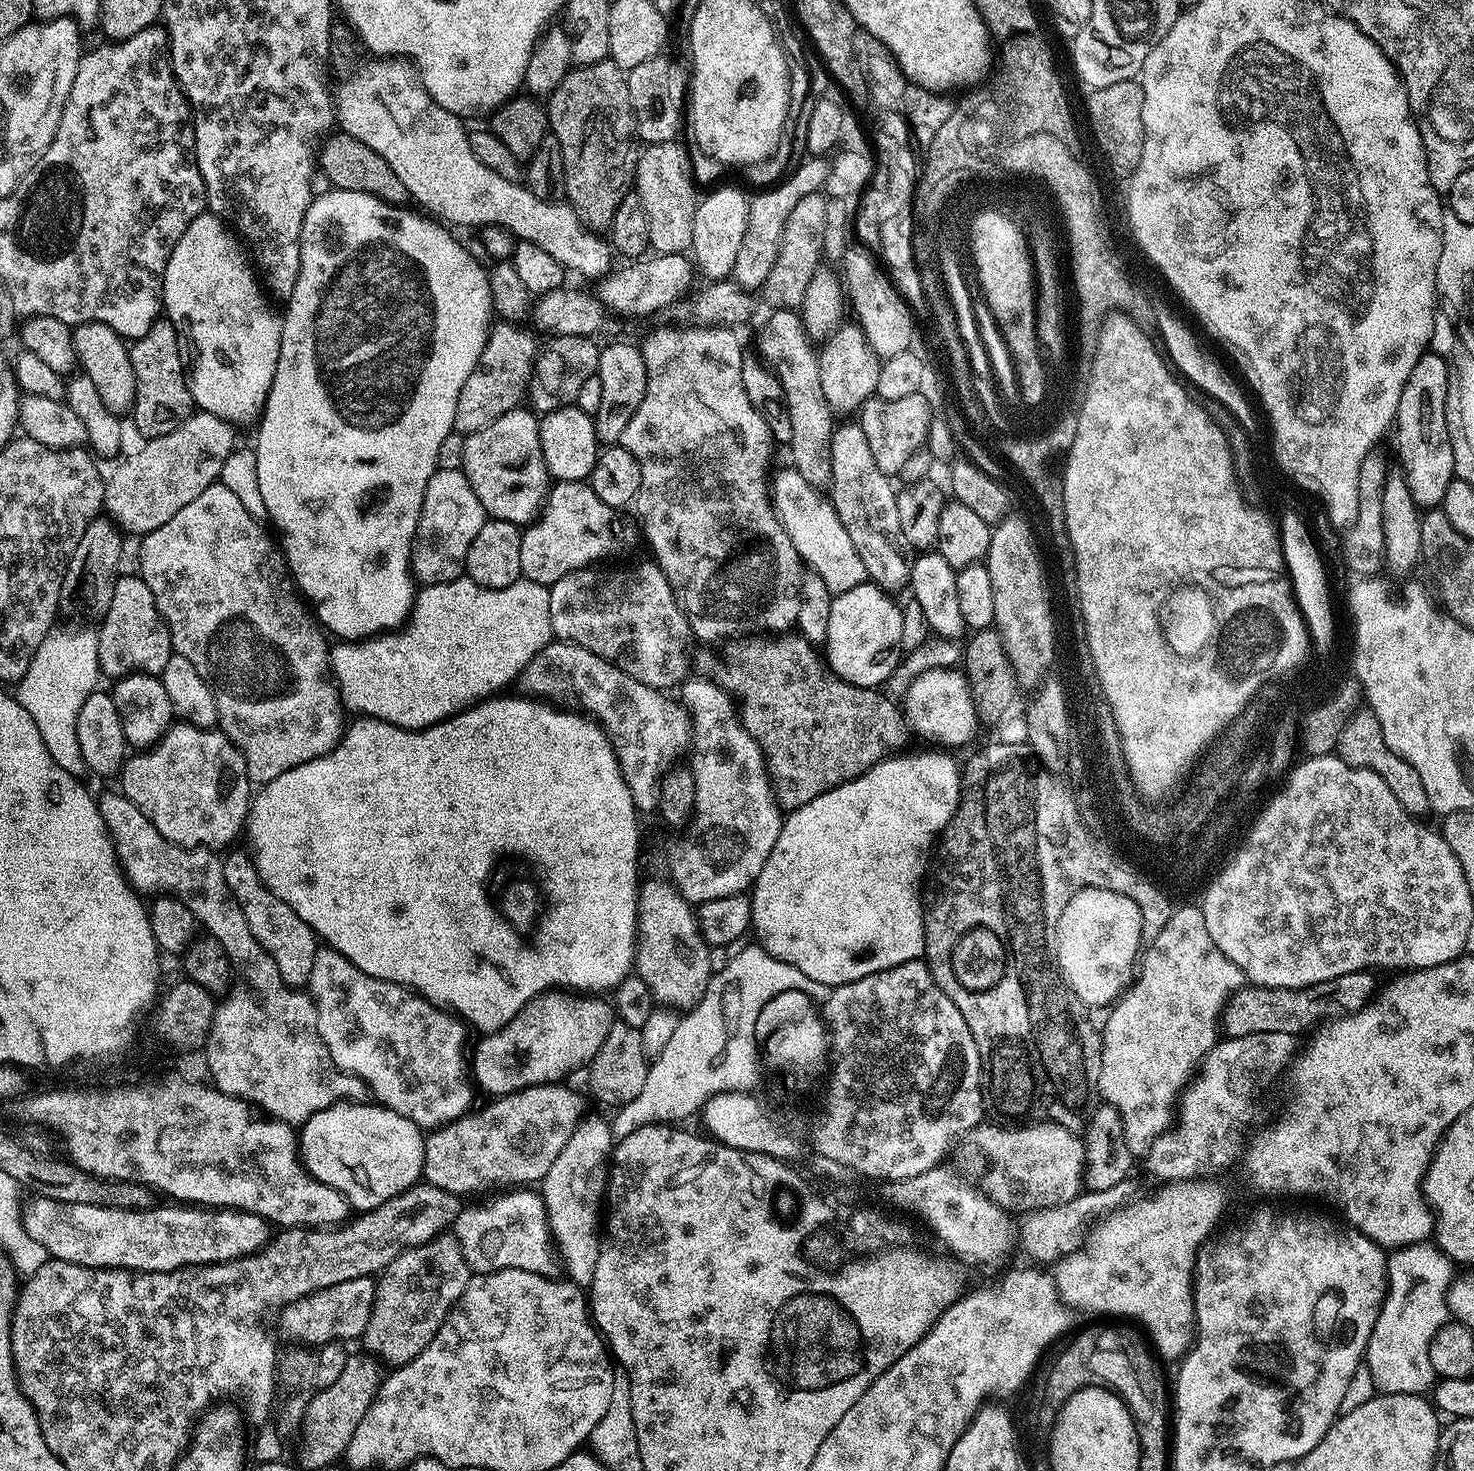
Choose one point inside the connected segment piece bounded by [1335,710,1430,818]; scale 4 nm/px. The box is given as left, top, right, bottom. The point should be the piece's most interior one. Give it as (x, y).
(1361, 745)

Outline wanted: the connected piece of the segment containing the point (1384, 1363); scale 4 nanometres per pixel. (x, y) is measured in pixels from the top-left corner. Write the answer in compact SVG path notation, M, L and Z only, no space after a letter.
M1426 1242L1395 1249L1388 1256L1388 1291L1372 1327L1364 1359L1381 1395L1423 1395L1435 1385L1438 1377L1430 1363L1429 1344L1450 1316L1447 1293L1454 1279L1452 1268L1454 1262L1449 1256L1437 1245Z

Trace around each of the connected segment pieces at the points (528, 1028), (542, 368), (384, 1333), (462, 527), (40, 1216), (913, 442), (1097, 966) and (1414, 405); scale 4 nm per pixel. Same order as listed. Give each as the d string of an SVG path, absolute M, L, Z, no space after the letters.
M568 990L542 992L526 1002L506 1026L481 1035L476 1058L472 1060L478 1084L480 1079L488 1096L495 1098L536 1084L563 1081L563 1076L570 1075L575 1068L591 1064L614 1023L613 1005L596 996L599 995L573 994Z
M552 336L549 344L537 351L532 364L532 378L528 382L526 400L537 414L553 412L575 405L578 390L586 378L596 375L600 361L599 343L591 336Z
M452 1234L435 1236L433 1240L428 1240L417 1248L408 1248L402 1254L398 1254L398 1258L394 1258L394 1262L390 1262L390 1266L386 1266L376 1280L374 1310L370 1314L370 1322L366 1322L366 1330L362 1337L363 1351L385 1365L392 1364L390 1366L393 1369L411 1362L418 1354L422 1354L422 1350L426 1350L426 1346L436 1337L442 1322L462 1298L473 1275L460 1244Z
M463 471L435 472L426 486L416 539L412 542L410 571L413 577L424 586L461 579L465 575L464 563L470 542L474 542L478 530L482 530L485 519L482 502L478 502L478 494L474 494Z
M33 1195L32 1201L23 1205L24 1229L34 1242L38 1242L47 1250L49 1257L54 1260L74 1262L78 1266L87 1268L128 1268L132 1272L169 1272L175 1268L191 1268L197 1264L224 1264L228 1260L237 1260L239 1256L251 1256L252 1253L261 1251L270 1239L270 1225L261 1216L255 1216L252 1212L241 1212L230 1208L209 1210L204 1206L174 1206L178 1208L155 1208L150 1206L145 1210L133 1210L131 1208L103 1208L93 1204L75 1204L74 1202L58 1202L54 1198Z
M915 392L906 394L906 398L883 400L875 395L860 407L858 423L862 434L866 434L866 443L874 453L874 462L878 470L889 474L898 474L906 466L906 458L921 451L928 442L928 428L931 426L934 408L928 405L924 394Z
M1091 888L1090 891L1079 894L1076 900L1070 901L1071 903L1062 910L1062 918L1058 918L1056 923L1056 967L1060 969L1064 983L1078 994L1084 1005L1092 1010L1104 1007L1107 1009L1120 999L1133 979L1136 961L1141 951L1140 942L1144 934L1141 908L1128 895L1101 888Z
M1429 350L1418 358L1414 370L1410 370L1410 378L1402 390L1402 398L1398 402L1396 419L1394 421L1394 436L1396 432L1396 452L1400 455L1399 467L1408 477L1408 489L1414 498L1416 507L1421 510L1439 509L1442 494L1446 494L1446 486L1457 475L1456 452L1452 449L1452 436L1448 433L1448 412L1444 409L1444 399L1450 396L1450 364L1435 350Z

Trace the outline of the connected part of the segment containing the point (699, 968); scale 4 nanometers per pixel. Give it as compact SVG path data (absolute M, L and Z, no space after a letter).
M663 879L648 880L645 884L643 881L638 888L634 972L646 982L646 986L650 986L652 999L657 1005L673 1010L691 1010L706 994L706 986L714 975L713 953L696 925L693 905L676 891L675 884Z

